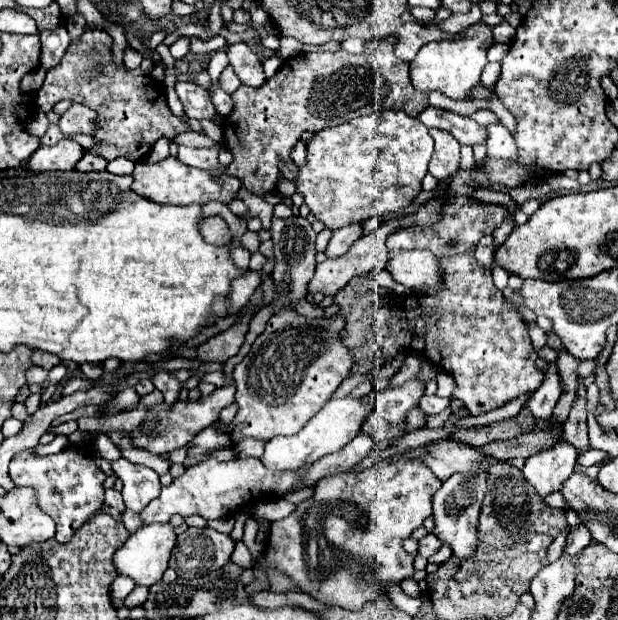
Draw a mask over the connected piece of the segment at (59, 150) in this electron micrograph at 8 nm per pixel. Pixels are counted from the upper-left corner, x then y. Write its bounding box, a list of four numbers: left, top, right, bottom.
[26,140,84,172]

